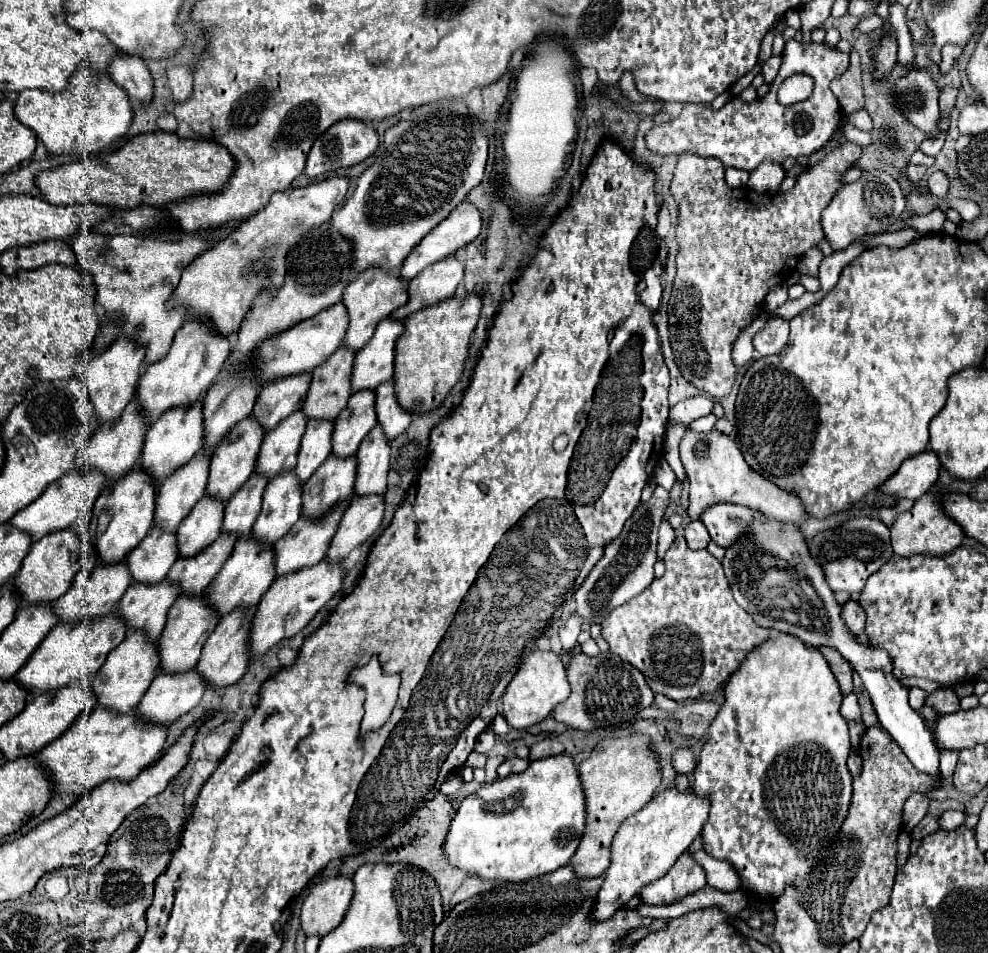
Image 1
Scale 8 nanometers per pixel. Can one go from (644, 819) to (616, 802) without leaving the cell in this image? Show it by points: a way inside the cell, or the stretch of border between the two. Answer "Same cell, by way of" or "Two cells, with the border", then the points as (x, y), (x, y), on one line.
Two cells, with the border (604, 875), (610, 864), (610, 845), (621, 824), (627, 818), (642, 810), (654, 796)

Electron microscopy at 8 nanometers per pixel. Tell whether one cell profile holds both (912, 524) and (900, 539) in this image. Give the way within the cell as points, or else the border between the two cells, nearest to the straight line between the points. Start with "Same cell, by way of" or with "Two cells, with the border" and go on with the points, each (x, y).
Same cell, by way of (904, 532)

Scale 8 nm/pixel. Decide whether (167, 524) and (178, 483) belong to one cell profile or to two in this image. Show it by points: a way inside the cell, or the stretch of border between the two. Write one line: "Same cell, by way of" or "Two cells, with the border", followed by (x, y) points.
Same cell, by way of (174, 505)

